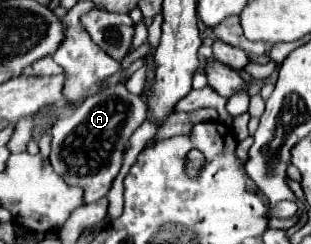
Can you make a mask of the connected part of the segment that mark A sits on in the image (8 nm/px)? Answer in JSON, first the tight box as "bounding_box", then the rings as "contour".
{"bounding_box":[51,83,147,203],"contour":[[[119,83],[89,97],[71,115],[61,117],[51,127],[51,167],[67,185],[83,189],[83,203],[93,203],[109,193],[111,181],[119,173],[129,137],[147,117],[145,111],[141,95],[127,93],[125,85]]]}

